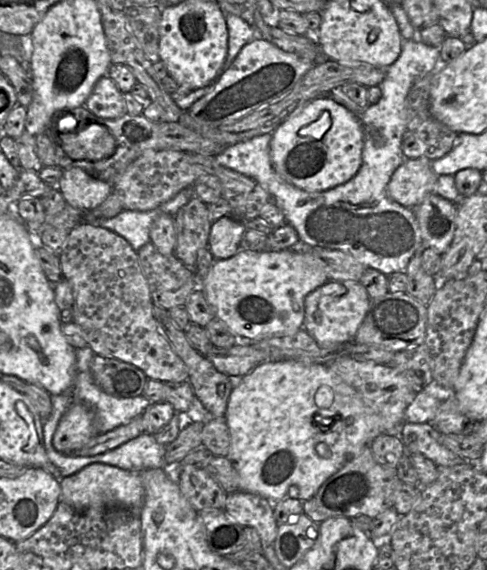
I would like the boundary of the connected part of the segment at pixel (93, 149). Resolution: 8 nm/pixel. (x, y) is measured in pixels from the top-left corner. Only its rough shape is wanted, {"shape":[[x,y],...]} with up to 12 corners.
{"shape":[[101,124],[65,126],[60,138],[74,160],[98,161],[116,149]]}

